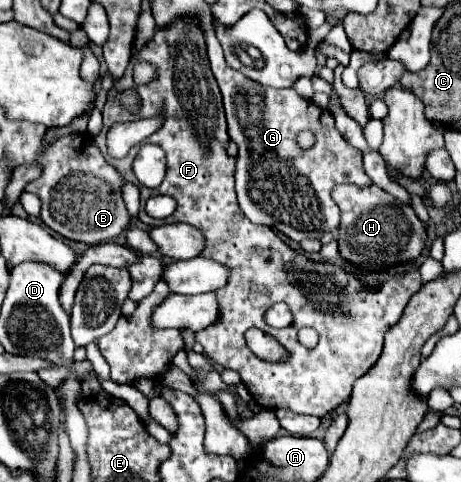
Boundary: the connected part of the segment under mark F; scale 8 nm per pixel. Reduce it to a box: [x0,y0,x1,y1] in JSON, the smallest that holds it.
[96,17,420,417]

